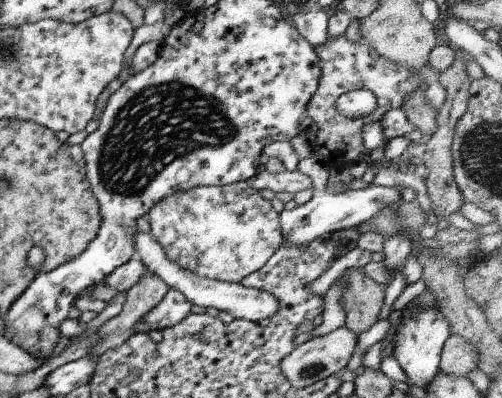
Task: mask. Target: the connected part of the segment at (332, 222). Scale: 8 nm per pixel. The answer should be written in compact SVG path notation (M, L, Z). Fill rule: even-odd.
M312 154L309 158L301 159L297 162L295 170L307 175L312 182L312 195L310 199L290 210L282 210L278 214L280 231L282 232L282 241L288 241L288 245L306 245L314 239L328 239L333 232L354 228L364 221L368 221L372 215L376 215L380 209L384 209L390 203L396 203L401 199L400 193L396 189L377 186L366 187L362 190L347 190L344 193L327 193L325 185L329 175L329 168L320 163Z

